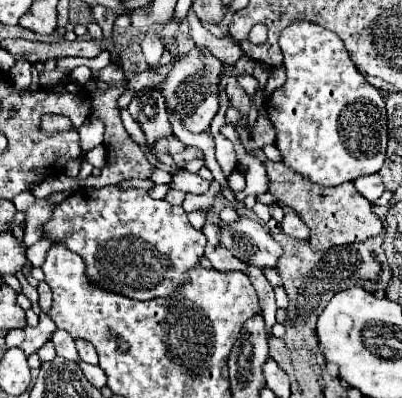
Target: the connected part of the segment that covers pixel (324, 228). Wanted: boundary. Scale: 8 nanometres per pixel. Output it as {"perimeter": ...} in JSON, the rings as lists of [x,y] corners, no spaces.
{"perimeter":[[[266,160],[264,166],[266,166],[268,178],[270,178],[268,192],[280,204],[292,208],[306,222],[306,226],[310,228],[308,242],[314,252],[326,250],[332,246],[362,242],[362,240],[368,240],[382,232],[382,222],[374,214],[372,204],[362,194],[358,194],[358,190],[354,188],[352,182],[344,182],[342,186],[336,186],[336,188],[322,188],[322,186],[308,182],[300,174],[288,170],[282,162]]]}

